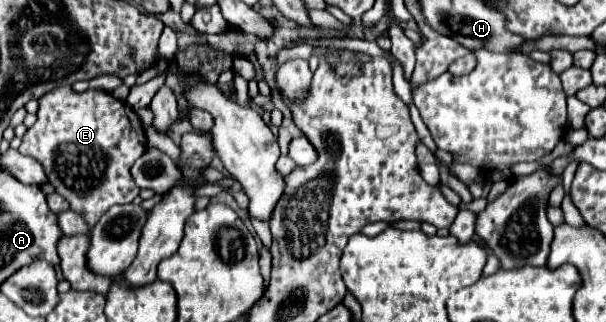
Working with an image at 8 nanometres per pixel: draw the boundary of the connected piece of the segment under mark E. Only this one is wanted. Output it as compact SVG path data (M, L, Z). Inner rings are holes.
M65 85L39 99L37 123L23 135L19 151L43 165L55 191L93 227L109 207L131 203L139 195L129 169L145 153L145 141L143 125L129 105L101 89L75 93Z

